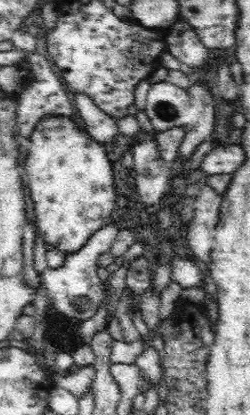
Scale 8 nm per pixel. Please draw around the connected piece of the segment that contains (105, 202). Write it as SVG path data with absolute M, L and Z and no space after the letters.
M75 116L42 119L29 140L32 148L24 160L24 174L34 202L34 224L48 246L60 252L78 252L109 221L116 206L108 153L90 138Z

